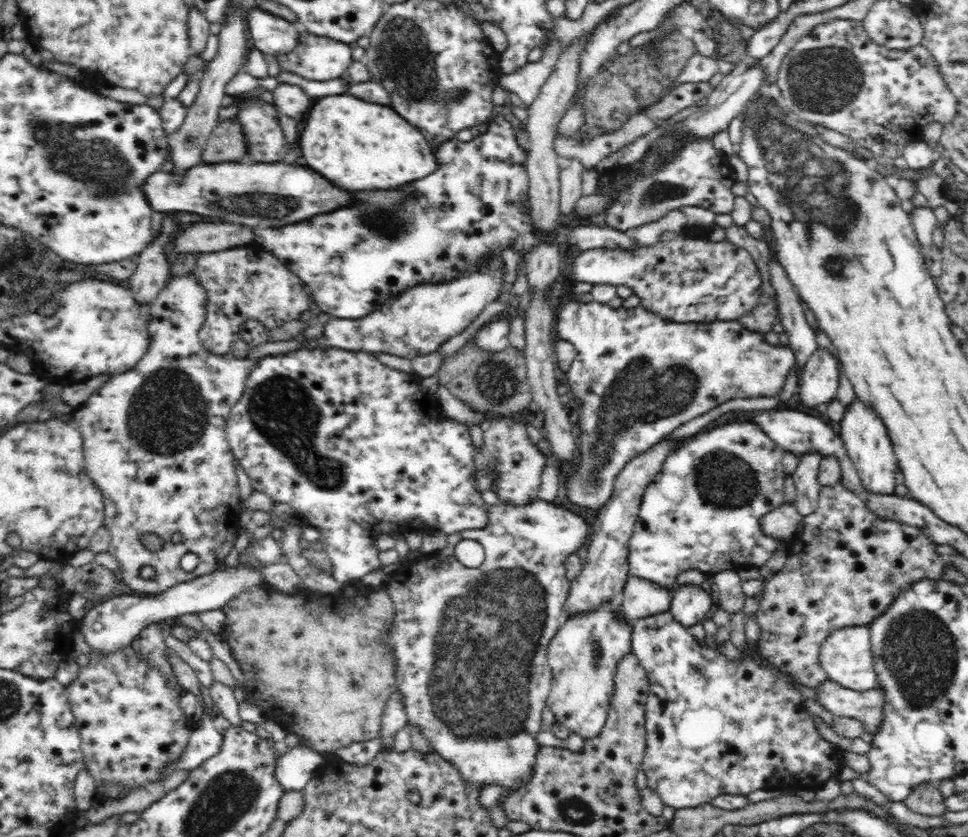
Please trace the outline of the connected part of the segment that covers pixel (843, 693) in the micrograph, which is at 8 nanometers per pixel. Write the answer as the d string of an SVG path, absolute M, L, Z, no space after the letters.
M826 679L814 692L818 704L834 717L855 718L862 723L865 732L872 734L880 729L884 698L881 688L858 691Z

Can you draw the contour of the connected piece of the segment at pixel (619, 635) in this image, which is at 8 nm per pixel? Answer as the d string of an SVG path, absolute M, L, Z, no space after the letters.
M610 601L603 602L597 609L576 613L566 617L561 627L548 644L547 664L551 668L553 682L547 704L554 713L555 720L563 724L569 732L576 732L584 741L594 738L602 732L608 718L608 702L614 696L614 676L618 662L628 653L632 653L632 625L620 619L618 608Z

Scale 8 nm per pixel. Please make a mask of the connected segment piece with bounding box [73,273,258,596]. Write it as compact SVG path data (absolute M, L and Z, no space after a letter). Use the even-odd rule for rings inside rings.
M188 273L183 276L169 278L163 291L158 294L157 298L151 304L152 310L148 321L148 335L150 335L151 340L146 354L137 362L134 368L126 370L124 373L114 374L102 388L95 390L86 404L80 406L82 410L80 408L76 409L76 412L73 413L73 418L74 422L78 422L78 424L74 425L82 435L85 470L91 481L102 491L105 516L103 526L107 528L109 535L112 536L112 541L110 542L110 546L108 546L107 552L120 563L117 575L119 579L122 579L138 595L155 596L156 594L166 592L166 590L172 588L172 586L176 586L176 584L182 584L182 582L188 582L188 580L198 578L198 576L204 576L208 572L214 572L222 564L226 556L230 554L236 534L242 527L238 520L242 510L240 509L241 501L238 476L234 468L235 456L232 454L225 430L232 408L243 396L246 378L254 370L254 366L258 364L258 359L250 359L248 357L239 359L230 353L212 354L203 348L199 340L199 331L205 324L204 320L206 320L207 291L199 284L196 276L191 276ZM147 532L156 533L161 541L167 545L169 545L172 534L175 532L182 534L184 539L178 547L172 547L170 545L168 547L161 546L161 550L152 552L149 549L145 549L144 544L140 542L140 536ZM188 552L196 554L199 558L197 567L191 572L180 568L180 559L184 554L188 554ZM144 565L152 565L152 568L155 568L156 573L149 580L144 579L140 575L140 570L144 568Z

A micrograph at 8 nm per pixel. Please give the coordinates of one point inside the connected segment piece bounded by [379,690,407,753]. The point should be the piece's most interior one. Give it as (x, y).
(394, 718)

